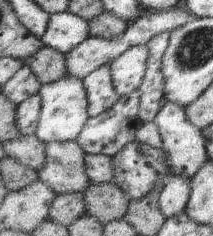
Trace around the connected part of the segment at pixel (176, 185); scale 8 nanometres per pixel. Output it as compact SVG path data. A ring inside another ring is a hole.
M175 175L167 177L158 198L159 210L166 219L184 212L191 194L190 184L190 178Z

